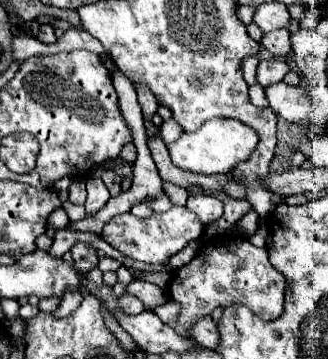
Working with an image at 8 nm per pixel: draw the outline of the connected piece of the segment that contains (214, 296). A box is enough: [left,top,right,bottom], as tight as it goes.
[170,236,286,338]

